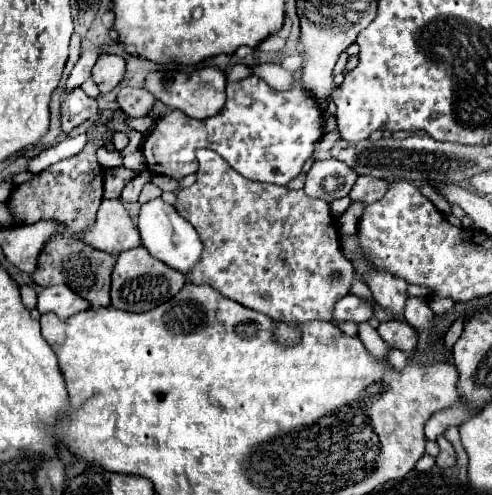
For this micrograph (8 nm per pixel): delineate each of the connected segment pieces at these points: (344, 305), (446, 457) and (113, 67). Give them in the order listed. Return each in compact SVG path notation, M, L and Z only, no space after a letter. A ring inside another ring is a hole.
M354 294L344 296L342 300L338 300L334 304L334 312L332 312L332 322L340 324L340 322L368 322L372 318L372 308L368 302L356 298Z
M440 436L436 442L438 442L438 446L440 446L440 454L438 454L438 458L436 458L436 466L440 466L440 468L450 468L450 466L454 466L454 464L456 464L456 452L454 452L452 444L450 444L444 436Z
M102 54L92 70L92 78L98 84L100 92L106 94L120 84L120 80L124 78L124 72L126 72L124 58L116 54Z

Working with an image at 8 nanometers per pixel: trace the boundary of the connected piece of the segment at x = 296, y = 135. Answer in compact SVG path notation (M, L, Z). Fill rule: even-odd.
M302 68L294 72L294 82L288 90L274 90L258 76L246 76L238 82L226 84L226 104L220 114L204 120L194 120L186 116L184 112L172 110L164 118L160 118L152 132L146 134L142 152L146 156L146 166L152 174L164 174L176 180L182 180L188 174L194 174L194 150L198 148L210 148L218 152L238 174L242 174L248 180L258 182L270 182L286 186L292 178L296 178L304 164L312 160L316 144L320 142L324 134L324 114L318 106L318 102L302 88Z

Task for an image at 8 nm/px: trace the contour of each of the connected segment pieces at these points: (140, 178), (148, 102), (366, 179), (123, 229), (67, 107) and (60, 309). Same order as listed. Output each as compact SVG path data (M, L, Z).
M146 168L140 170L140 174L132 176L132 180L128 180L128 184L124 186L124 190L122 190L122 198L128 200L128 202L138 200L138 194L140 194L142 186L144 186L146 182L150 182L150 180L152 180L152 174L146 172Z
M122 88L118 92L118 104L126 116L146 116L154 104L154 96L144 88Z
M358 176L354 188L350 190L350 198L352 200L360 200L364 204L370 204L370 202L376 202L380 200L386 190L388 190L390 182L388 180L382 180L382 178L374 178L374 176Z
M104 198L98 208L96 224L80 232L78 238L84 240L84 244L108 254L120 254L122 250L138 248L142 244L140 232L124 204L108 198Z
M74 88L62 102L62 130L70 132L78 124L96 118L98 104L96 98L86 96L82 88Z
M48 286L38 294L38 310L40 314L52 312L66 320L82 310L88 310L88 302L76 296L68 286Z

